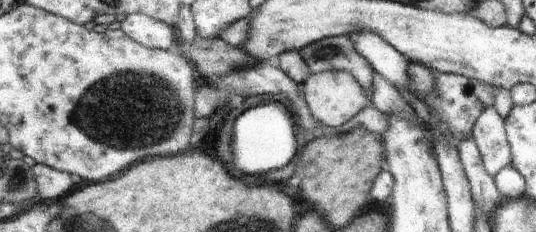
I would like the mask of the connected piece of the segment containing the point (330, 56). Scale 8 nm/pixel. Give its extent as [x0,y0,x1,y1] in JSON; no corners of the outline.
[297,35,375,98]

